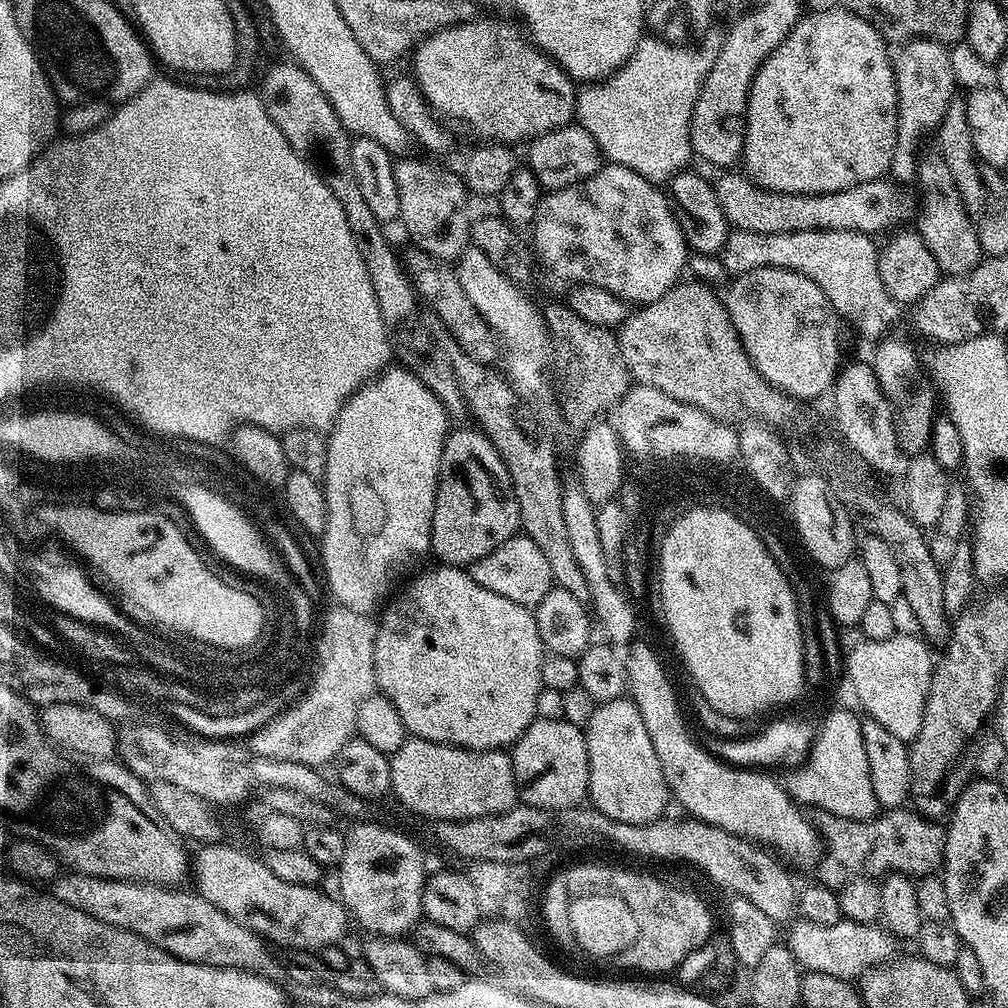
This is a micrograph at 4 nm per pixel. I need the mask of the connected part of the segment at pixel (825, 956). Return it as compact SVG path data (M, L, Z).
M797 918L787 925L786 931L786 947L794 954L801 969L834 974L834 978L849 982L855 981L870 969L877 968L879 964L887 964L897 955L897 941L892 933L879 923L863 924L842 918L834 922L834 926L818 926L818 922Z

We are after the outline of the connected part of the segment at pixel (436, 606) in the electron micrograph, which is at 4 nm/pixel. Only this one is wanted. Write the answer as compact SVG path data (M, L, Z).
M435 567L429 572L422 573L421 576L413 575L399 589L400 596L399 592L393 595L387 601L383 611L379 613L374 642L374 674L379 695L390 698L390 702L394 702L394 710L398 710L406 730L413 736L439 744L452 744L455 748L469 748L475 752L489 752L495 748L511 749L520 735L532 725L533 720L537 719L536 707L542 687L542 662L546 649L538 634L538 622L533 609L522 606L518 602L510 602L510 598L502 598L502 594L494 594L494 590L486 590L486 586L478 586L478 582L474 582L471 571L463 567Z

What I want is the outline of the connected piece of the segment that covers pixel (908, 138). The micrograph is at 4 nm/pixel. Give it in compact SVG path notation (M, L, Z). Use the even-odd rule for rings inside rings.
M909 40L907 44L903 45L899 49L900 53L895 53L894 56L894 71L896 74L896 99L897 99L897 118L896 118L896 126L897 126L897 135L896 135L896 144L894 148L894 154L891 156L891 166L889 168L888 174L889 177L895 181L896 184L903 184L905 186L911 185L916 179L918 174L918 166L919 166L919 152L916 154L919 146L920 146L920 138L923 136L923 134L928 133L928 135L935 131L936 128L939 127L939 124L942 120L942 118L946 114L946 110L949 109L949 104L952 101L952 99L955 99L956 92L954 92L956 88L956 68L954 65L952 65L952 56L947 47L945 45L942 45L938 43L937 40Z

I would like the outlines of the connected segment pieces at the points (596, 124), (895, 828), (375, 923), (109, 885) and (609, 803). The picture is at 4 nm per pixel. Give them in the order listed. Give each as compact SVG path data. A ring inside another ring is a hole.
M713 30L699 41L700 48L686 48L683 43L668 44L664 40L659 40L652 34L641 35L638 46L634 50L634 54L630 54L630 58L623 64L617 72L612 73L612 112L608 112L608 100L600 100L600 96L604 96L604 92L587 92L584 87L579 89L576 97L576 115L575 123L584 127L590 132L594 141L598 144L603 159L609 164L617 164L618 166L626 166L630 170L634 170L634 174L642 174L642 178L646 178L651 184L660 186L672 179L682 171L689 167L688 159L693 159L694 153L691 144L691 116L695 108L696 100L699 98L700 92L703 90L704 80L708 71L714 66L716 55L720 52L720 41L722 39L719 31Z
M908 806L881 811L870 820L838 818L826 810L813 808L810 819L822 841L822 855L814 868L815 879L828 888L839 890L859 876L883 878L890 872L913 878L931 876L944 858L945 829Z
M356 822L351 825L352 829L347 829L344 841L346 842L346 850L342 850L342 862L338 865L338 873L340 872L340 892L339 899L345 908L348 909L348 915L353 921L356 920L365 928L365 933L382 936L385 938L404 938L411 933L417 924L421 923L424 916L424 907L422 906L422 890L426 879L426 871L424 872L424 852L407 836L404 832L399 832L396 828L387 828L381 822Z
M71 870L51 881L50 895L79 912L93 916L106 926L126 930L179 960L205 964L215 968L237 968L265 976L267 980L283 981L285 969L272 957L269 945L242 922L234 922L230 914L222 914L214 902L206 902L199 892L179 892L176 886L142 884L138 880L107 880L83 876Z
M621 698L597 704L586 729L586 739L588 796L597 810L626 824L650 824L661 819L665 815L664 807L670 804L668 783L662 774L658 754L654 754L654 745L650 742L650 734L646 734L646 726L642 722L642 714L638 714L636 703L630 698Z

